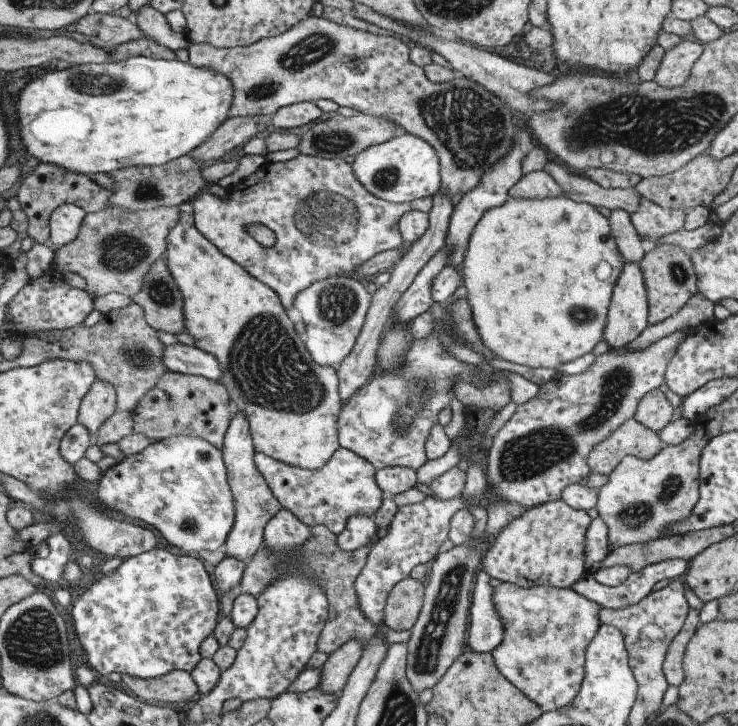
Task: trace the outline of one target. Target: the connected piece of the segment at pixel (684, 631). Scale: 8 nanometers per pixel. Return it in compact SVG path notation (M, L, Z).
M688 609L688 613L681 627L681 630L673 637L669 643L666 655L662 662L662 673L666 684L678 686L681 684L683 673L681 659L685 650L685 645L689 642L700 622L698 621L698 612Z

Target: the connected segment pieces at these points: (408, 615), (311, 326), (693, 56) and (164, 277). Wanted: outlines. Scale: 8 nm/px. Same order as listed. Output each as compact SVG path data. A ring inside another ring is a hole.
M408 576L396 582L383 609L386 626L391 630L409 630L420 611L424 591L425 584Z
M331 277L321 282L313 282L311 286L295 294L293 312L290 315L303 323L304 346L315 364L337 370L343 358L353 350L371 302L372 294L367 292L366 288L366 281Z
M692 37L681 39L671 50L664 52L654 75L661 88L680 87L689 77L693 64L702 54L702 44Z
M165 259L155 260L143 276L137 294L129 296L145 312L145 322L153 330L173 335L185 331L181 292L171 278Z

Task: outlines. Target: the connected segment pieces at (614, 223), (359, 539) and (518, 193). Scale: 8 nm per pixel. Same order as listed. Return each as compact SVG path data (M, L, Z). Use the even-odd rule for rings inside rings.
M615 209L610 212L607 220L624 264L638 263L646 251L646 246L633 228L628 214L624 210Z
M353 514L347 518L345 528L337 535L337 544L343 552L353 552L357 548L373 548L377 532L373 519L365 514Z
M545 170L524 174L508 192L509 197L518 199L542 199L563 196L562 190Z

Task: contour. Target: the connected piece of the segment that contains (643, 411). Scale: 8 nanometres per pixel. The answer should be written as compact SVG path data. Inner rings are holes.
M659 389L650 390L637 403L632 416L641 426L657 433L675 416L676 412L665 399L664 393Z

